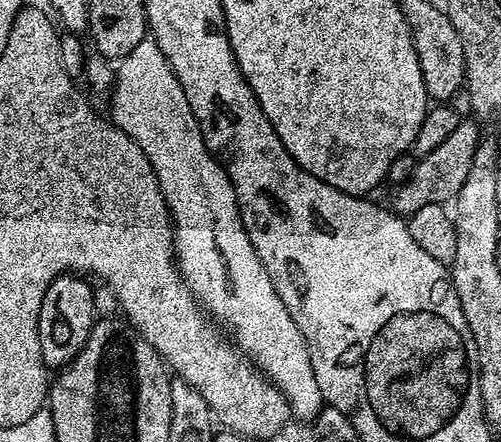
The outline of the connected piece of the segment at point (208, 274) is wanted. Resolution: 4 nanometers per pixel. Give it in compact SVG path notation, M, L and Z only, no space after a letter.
M148 35L133 51L128 51L128 55L117 62L113 93L114 124L132 139L136 139L136 143L140 143L140 151L148 155L148 163L152 163L156 171L156 179L170 209L170 220L174 222L176 264L190 294L229 334L233 344L266 374L270 384L282 391L290 402L291 414L295 418L314 419L324 402L320 387L316 387L308 343L304 343L300 327L296 327L292 315L288 315L288 307L284 307L280 295L276 295L276 287L272 279L268 279L268 271L256 255L252 239L248 239L248 231L238 210L238 196L234 185L222 170L222 162L208 151L196 115L192 115L192 107L188 107L188 95L184 95L180 79L176 79L164 51L160 51L153 37Z

